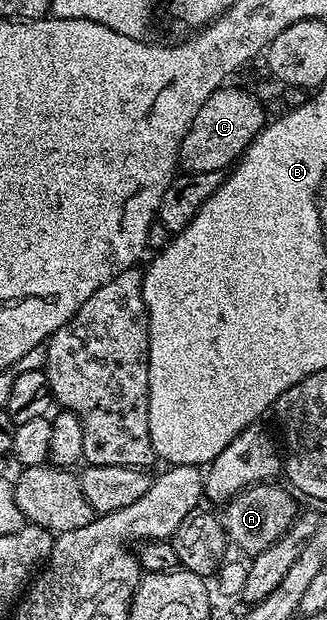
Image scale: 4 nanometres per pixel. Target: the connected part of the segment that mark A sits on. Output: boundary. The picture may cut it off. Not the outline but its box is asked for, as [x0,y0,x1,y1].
[220,483,299,555]

